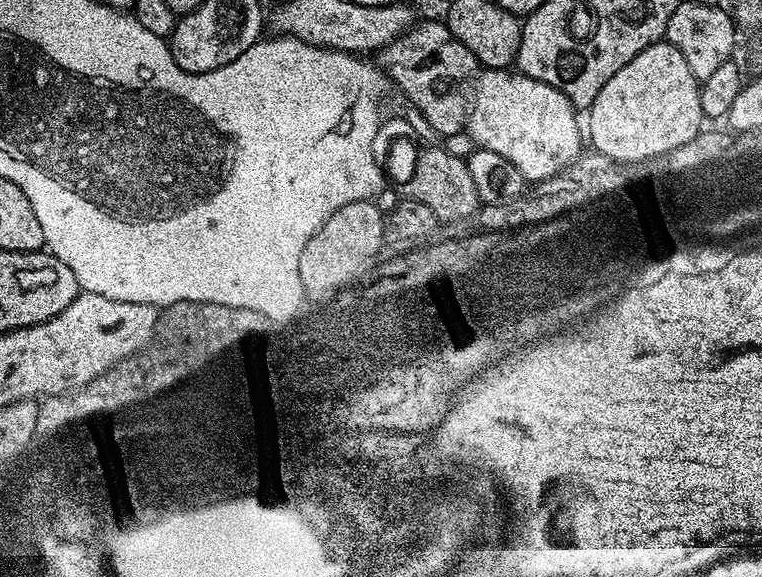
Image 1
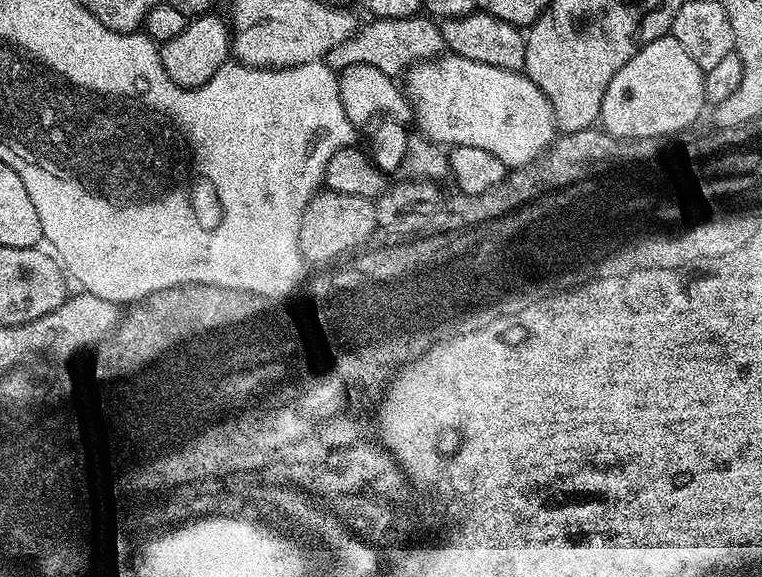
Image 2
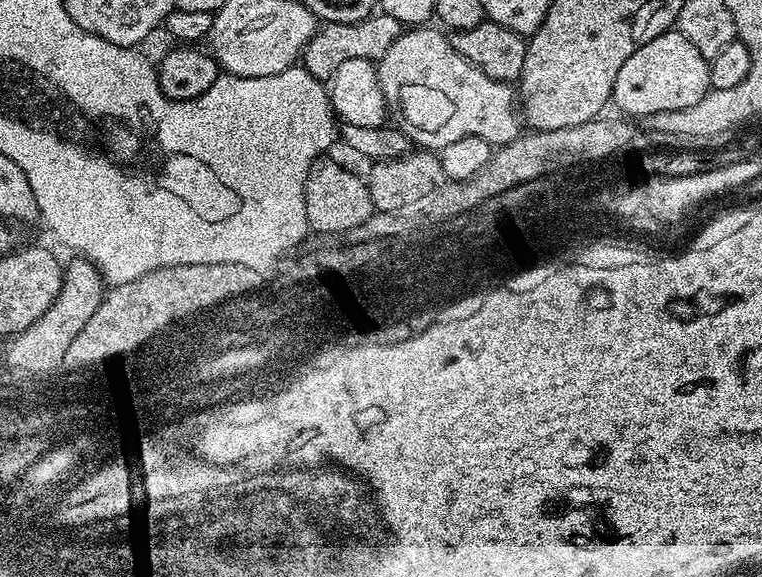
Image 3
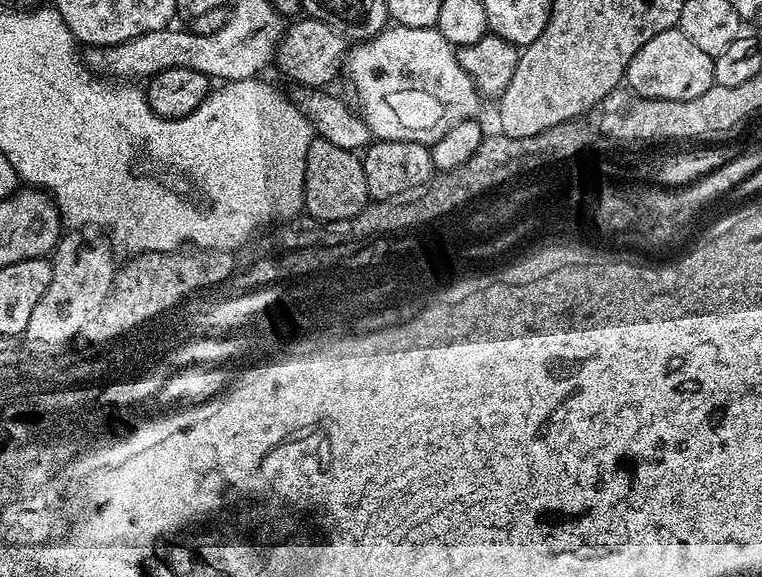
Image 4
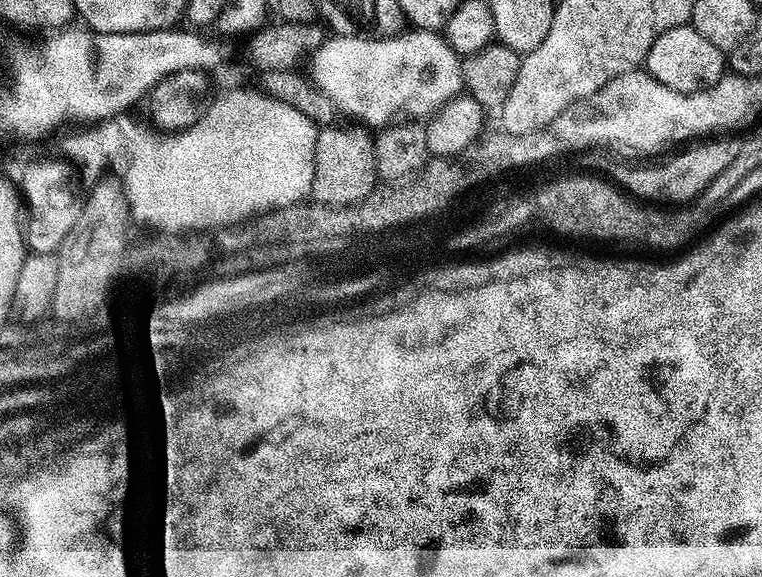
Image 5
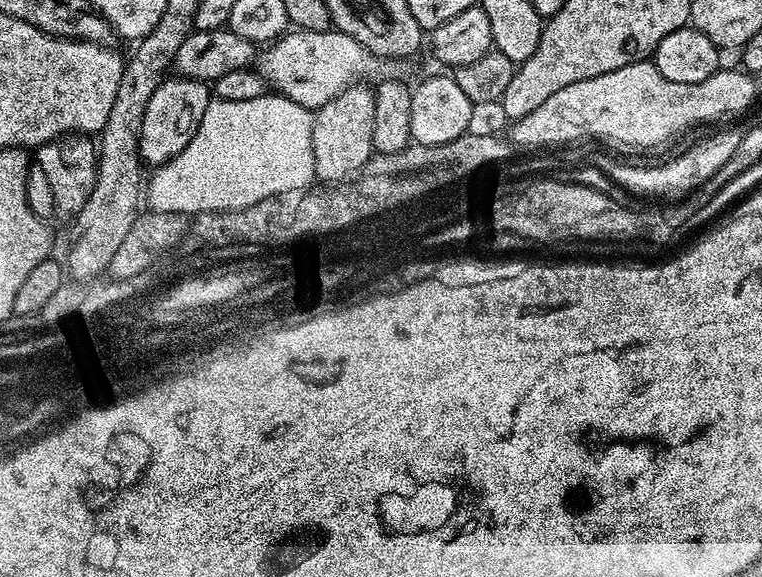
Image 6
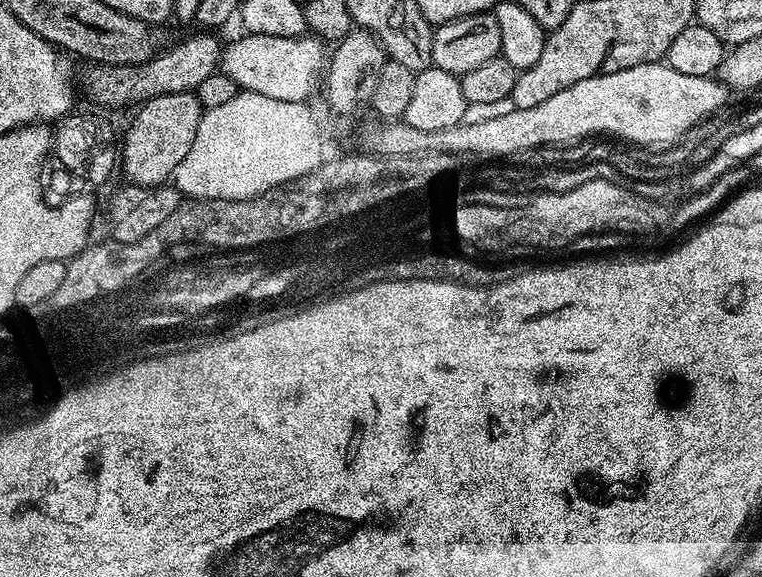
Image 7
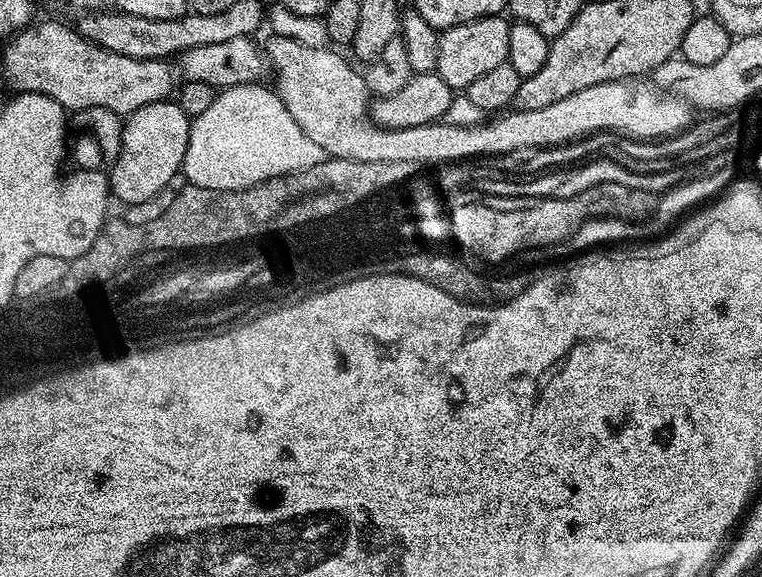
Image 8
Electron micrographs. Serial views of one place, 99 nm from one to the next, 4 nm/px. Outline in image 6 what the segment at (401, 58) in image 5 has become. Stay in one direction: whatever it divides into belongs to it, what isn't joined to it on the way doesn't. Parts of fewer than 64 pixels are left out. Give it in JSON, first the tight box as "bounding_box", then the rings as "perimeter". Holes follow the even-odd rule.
{"bounding_box":[254,30,381,110],"perimeter":[[[288,30],[259,53],[254,68],[269,89],[281,96],[289,96],[298,106],[309,110],[320,108],[346,89],[361,82],[379,81],[381,57],[373,56],[354,38],[335,30],[302,32]]]}

